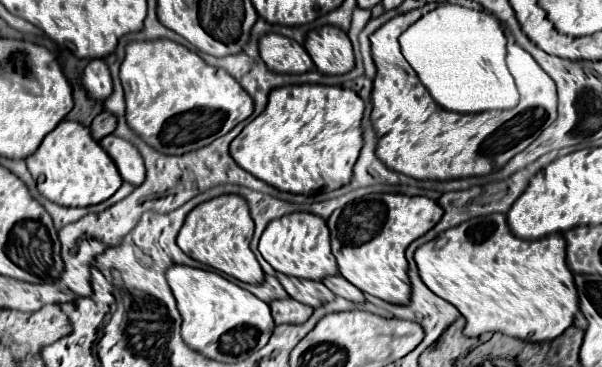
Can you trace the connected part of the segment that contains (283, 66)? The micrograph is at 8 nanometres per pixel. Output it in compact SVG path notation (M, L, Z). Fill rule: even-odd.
M266 33L258 41L258 51L266 67L274 73L306 73L314 69L304 47L278 33Z

